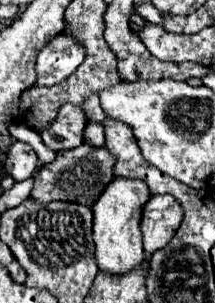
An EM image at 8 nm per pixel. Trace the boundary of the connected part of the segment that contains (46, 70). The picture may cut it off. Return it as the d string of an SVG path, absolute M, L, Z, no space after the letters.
M71 34L55 36L39 54L37 54L37 84L55 86L69 78L77 66L85 60L85 46L75 40Z

